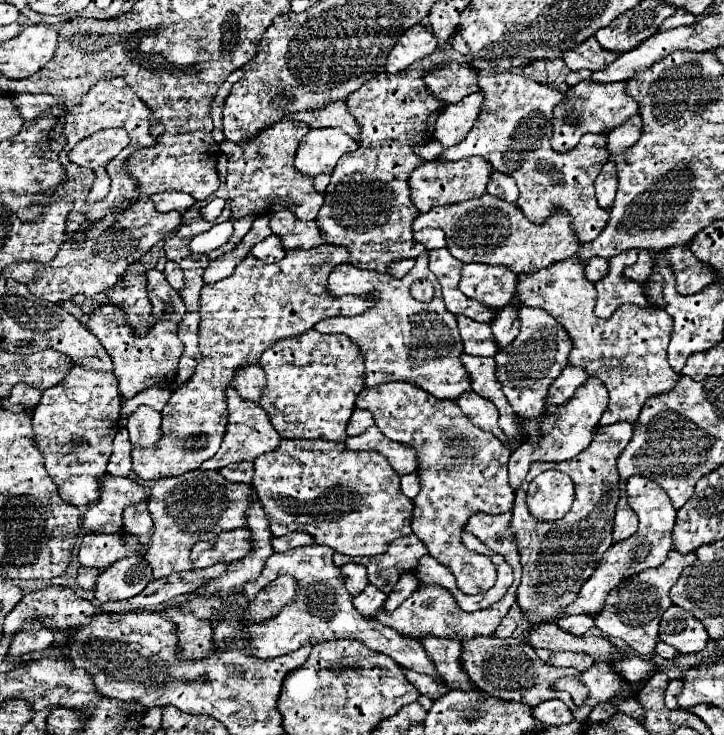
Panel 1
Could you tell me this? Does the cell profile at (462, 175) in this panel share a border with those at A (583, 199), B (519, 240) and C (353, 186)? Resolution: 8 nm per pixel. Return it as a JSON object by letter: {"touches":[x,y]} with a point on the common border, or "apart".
{"A":{"touches":[469,156]},"B":{"touches":[453,203]},"C":{"touches":[410,189]}}

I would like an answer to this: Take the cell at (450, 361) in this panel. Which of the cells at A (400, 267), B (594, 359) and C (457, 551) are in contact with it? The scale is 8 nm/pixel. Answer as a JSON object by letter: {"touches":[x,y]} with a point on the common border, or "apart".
{"A":{"touches":[405,274]},"B":"apart","C":{"touches":[413,385]}}

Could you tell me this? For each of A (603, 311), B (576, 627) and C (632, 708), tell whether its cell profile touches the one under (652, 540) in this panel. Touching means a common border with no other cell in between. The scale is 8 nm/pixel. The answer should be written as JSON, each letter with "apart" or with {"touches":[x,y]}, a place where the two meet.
{"A":"apart","B":{"touches":[579,614]},"C":"apart"}

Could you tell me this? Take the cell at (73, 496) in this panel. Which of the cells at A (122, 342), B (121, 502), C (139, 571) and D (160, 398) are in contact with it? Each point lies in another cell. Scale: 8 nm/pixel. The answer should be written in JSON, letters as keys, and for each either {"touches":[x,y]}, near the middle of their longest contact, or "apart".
{"A":{"touches":[117,385]},"B":{"touches":[99,492]},"C":"apart","D":{"touches":[119,412]}}

